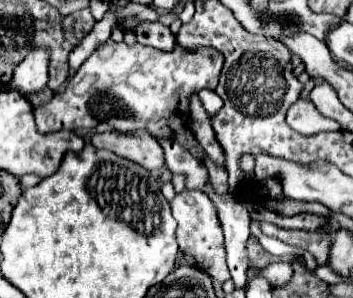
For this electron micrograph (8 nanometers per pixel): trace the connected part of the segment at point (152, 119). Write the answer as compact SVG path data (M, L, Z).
M108 40L102 46L98 46L92 56L78 68L78 72L68 80L64 92L54 94L48 102L38 106L34 110L38 132L58 132L58 130L78 130L78 128L96 128L100 122L110 122L118 132L136 132L136 130L148 130L152 136L164 136L170 140L178 140L184 148L188 148L198 160L202 160L204 150L196 142L194 134L188 126L190 106L188 96L200 92L202 88L214 90L218 84L218 76L222 70L222 56L216 50L210 48L198 48L194 54L186 54L180 46L174 48L174 52L166 54L162 50L154 50L150 46L134 44L128 46L126 42L114 42Z

